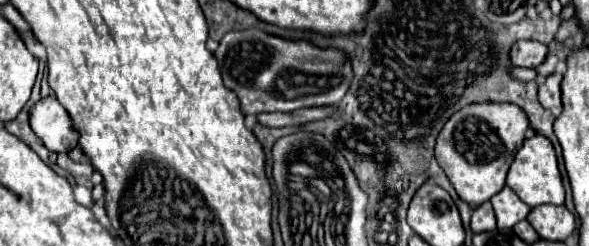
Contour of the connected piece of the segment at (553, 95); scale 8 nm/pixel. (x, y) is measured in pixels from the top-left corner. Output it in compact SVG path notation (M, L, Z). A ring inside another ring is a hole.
M554 73L550 77L546 77L546 81L538 87L538 101L542 107L552 109L560 105L560 73Z

